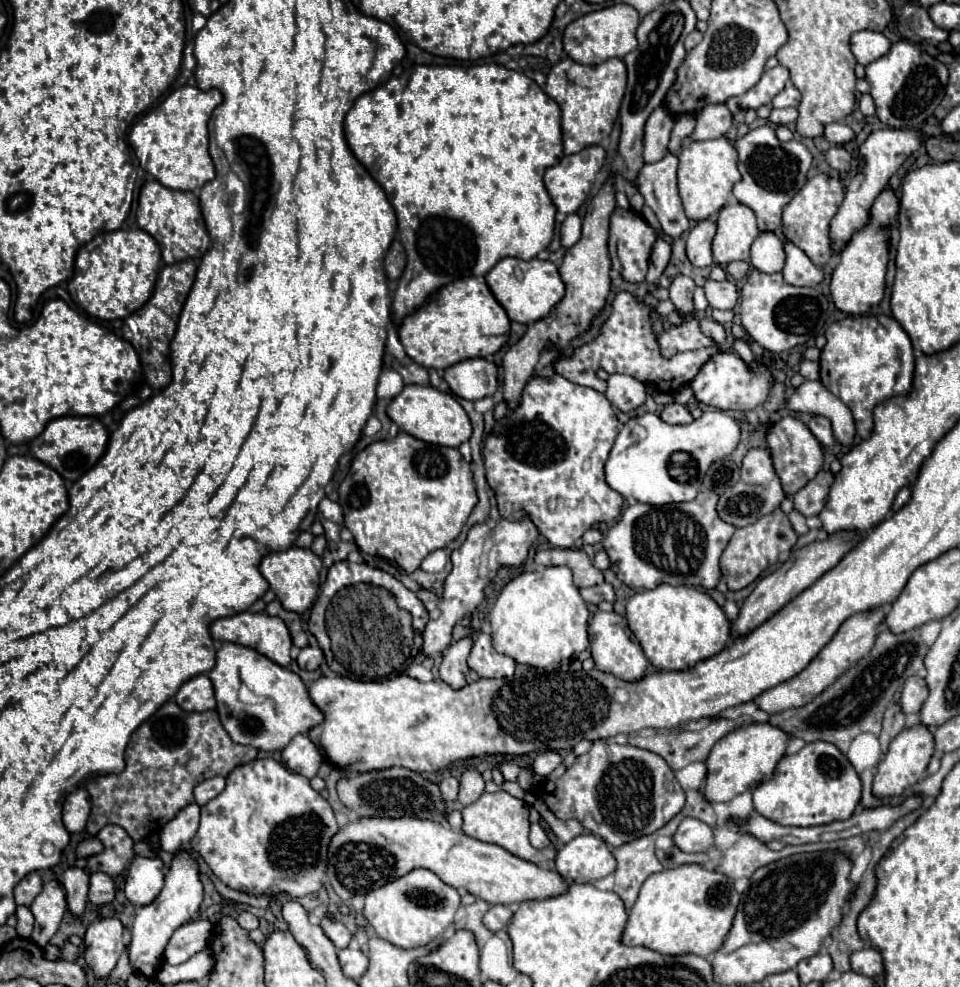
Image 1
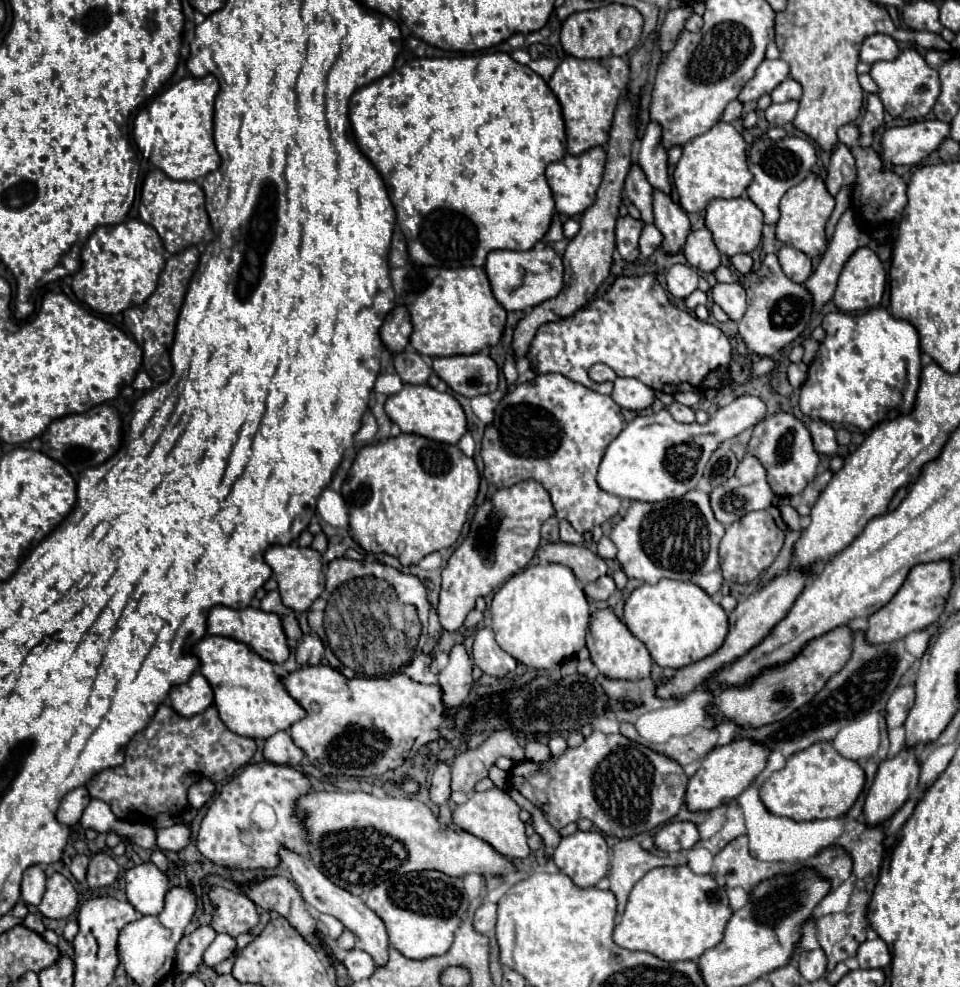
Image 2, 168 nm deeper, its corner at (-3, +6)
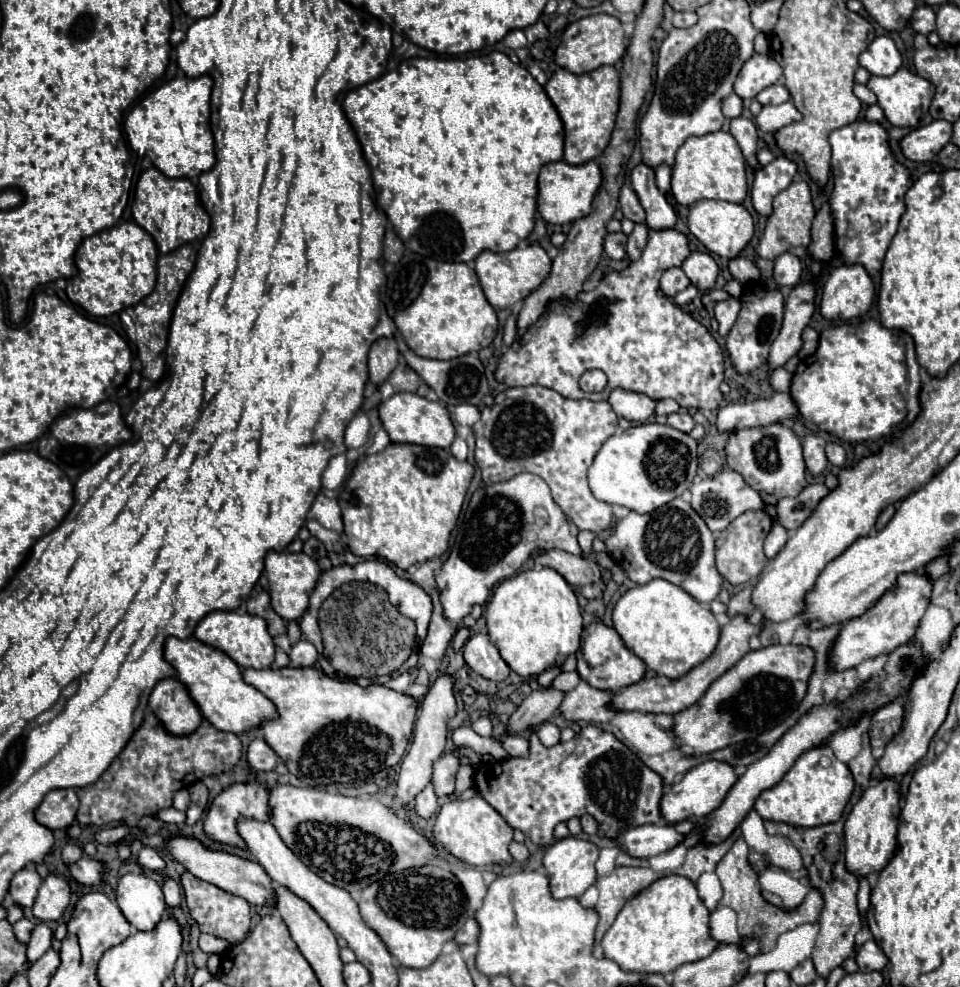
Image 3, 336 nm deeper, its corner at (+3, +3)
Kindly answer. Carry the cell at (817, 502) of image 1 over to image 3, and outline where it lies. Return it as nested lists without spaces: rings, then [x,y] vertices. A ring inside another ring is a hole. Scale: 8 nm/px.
[[[810,484],[798,496],[782,498],[782,502],[778,502],[774,506],[776,508],[774,522],[782,524],[786,530],[796,530],[798,526],[802,526],[806,522],[806,518],[810,518],[810,514],[818,506],[818,502],[828,492],[830,490],[824,484]]]

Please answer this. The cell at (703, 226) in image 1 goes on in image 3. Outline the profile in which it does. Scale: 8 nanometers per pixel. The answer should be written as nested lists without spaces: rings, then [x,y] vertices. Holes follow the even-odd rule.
[[[692,252],[682,264],[682,270],[690,278],[692,286],[698,288],[700,294],[710,292],[718,278],[718,266],[708,252]]]

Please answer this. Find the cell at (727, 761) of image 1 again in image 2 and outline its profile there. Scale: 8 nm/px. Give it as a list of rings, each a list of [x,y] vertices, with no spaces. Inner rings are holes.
[[[736,739],[728,745],[712,749],[704,757],[696,775],[690,777],[688,791],[686,791],[688,809],[690,811],[712,811],[736,799],[736,795],[740,795],[740,791],[750,787],[756,781],[756,777],[764,771],[768,757],[770,757],[768,747],[760,747],[760,743],[752,743],[752,739]]]

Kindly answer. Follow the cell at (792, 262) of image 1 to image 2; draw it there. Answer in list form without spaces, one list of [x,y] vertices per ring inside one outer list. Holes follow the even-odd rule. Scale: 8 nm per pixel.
[[[784,245],[780,249],[780,265],[782,271],[794,281],[794,283],[806,283],[806,279],[812,273],[812,261],[802,251]]]

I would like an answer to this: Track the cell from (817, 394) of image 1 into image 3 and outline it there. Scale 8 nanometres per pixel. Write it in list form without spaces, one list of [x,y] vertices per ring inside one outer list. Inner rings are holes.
[[[830,442],[830,444],[826,446],[826,458],[828,458],[828,462],[830,462],[832,466],[842,466],[844,460],[846,460],[846,452],[844,452],[844,448],[842,448],[840,444]]]

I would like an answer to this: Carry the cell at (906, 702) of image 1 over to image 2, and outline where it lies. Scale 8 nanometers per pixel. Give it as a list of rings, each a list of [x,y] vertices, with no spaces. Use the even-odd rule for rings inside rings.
[[[902,685],[898,687],[888,705],[886,705],[886,721],[888,721],[888,729],[892,727],[898,727],[906,721],[908,717],[908,711],[912,709],[912,703],[916,699],[916,693],[914,693],[914,685]]]

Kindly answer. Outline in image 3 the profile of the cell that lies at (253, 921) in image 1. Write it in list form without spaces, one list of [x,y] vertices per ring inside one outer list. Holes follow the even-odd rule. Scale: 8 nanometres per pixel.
[[[184,872],[180,882],[184,888],[186,906],[190,910],[190,916],[196,920],[200,932],[220,936],[220,938],[228,940],[230,944],[238,944],[246,938],[246,934],[250,932],[250,904],[244,898],[224,892],[222,888],[218,888],[210,882],[204,882],[204,880],[192,876],[190,872]]]

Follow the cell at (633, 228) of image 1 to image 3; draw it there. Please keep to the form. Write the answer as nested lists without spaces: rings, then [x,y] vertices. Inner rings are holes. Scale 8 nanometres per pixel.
[[[622,232],[608,234],[604,240],[604,252],[612,260],[622,260],[626,256],[626,236]]]

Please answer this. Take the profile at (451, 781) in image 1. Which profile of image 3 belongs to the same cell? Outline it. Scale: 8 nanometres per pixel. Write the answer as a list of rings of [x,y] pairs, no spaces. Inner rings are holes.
[[[428,784],[414,800],[414,810],[420,818],[430,818],[438,810],[438,798],[434,794],[432,784]]]

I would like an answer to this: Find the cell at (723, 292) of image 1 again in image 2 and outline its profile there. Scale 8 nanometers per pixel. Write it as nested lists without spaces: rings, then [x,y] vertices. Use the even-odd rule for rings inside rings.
[[[716,283],[712,287],[712,299],[734,321],[738,321],[746,311],[746,295],[740,283]]]

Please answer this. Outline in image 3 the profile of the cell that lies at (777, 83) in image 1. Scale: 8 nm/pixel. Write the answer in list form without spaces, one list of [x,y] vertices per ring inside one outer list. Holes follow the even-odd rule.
[[[754,54],[742,66],[734,82],[734,92],[740,98],[754,98],[760,90],[776,84],[780,74],[782,74],[782,68],[774,58],[766,54]]]

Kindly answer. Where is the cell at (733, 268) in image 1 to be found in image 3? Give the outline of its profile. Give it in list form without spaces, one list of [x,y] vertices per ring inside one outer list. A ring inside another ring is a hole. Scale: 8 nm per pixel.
[[[742,256],[734,258],[734,260],[730,260],[730,266],[728,266],[728,268],[730,268],[732,278],[736,278],[736,280],[742,282],[742,284],[760,280],[760,270],[758,270],[756,264],[754,264],[752,260],[748,260],[748,258],[742,258]]]

